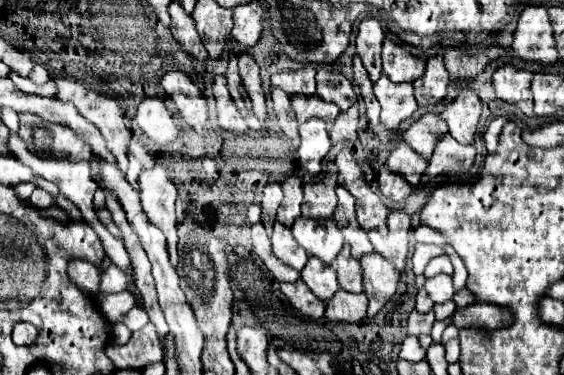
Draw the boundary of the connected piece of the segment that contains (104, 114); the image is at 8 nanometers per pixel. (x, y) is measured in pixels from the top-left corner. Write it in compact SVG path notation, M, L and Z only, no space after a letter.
M55 80L55 82L59 88L57 98L63 102L73 102L79 114L101 130L103 138L107 140L109 152L117 158L119 168L125 170L131 136L127 134L129 130L123 122L119 104L111 96L91 92L89 88L75 80Z

